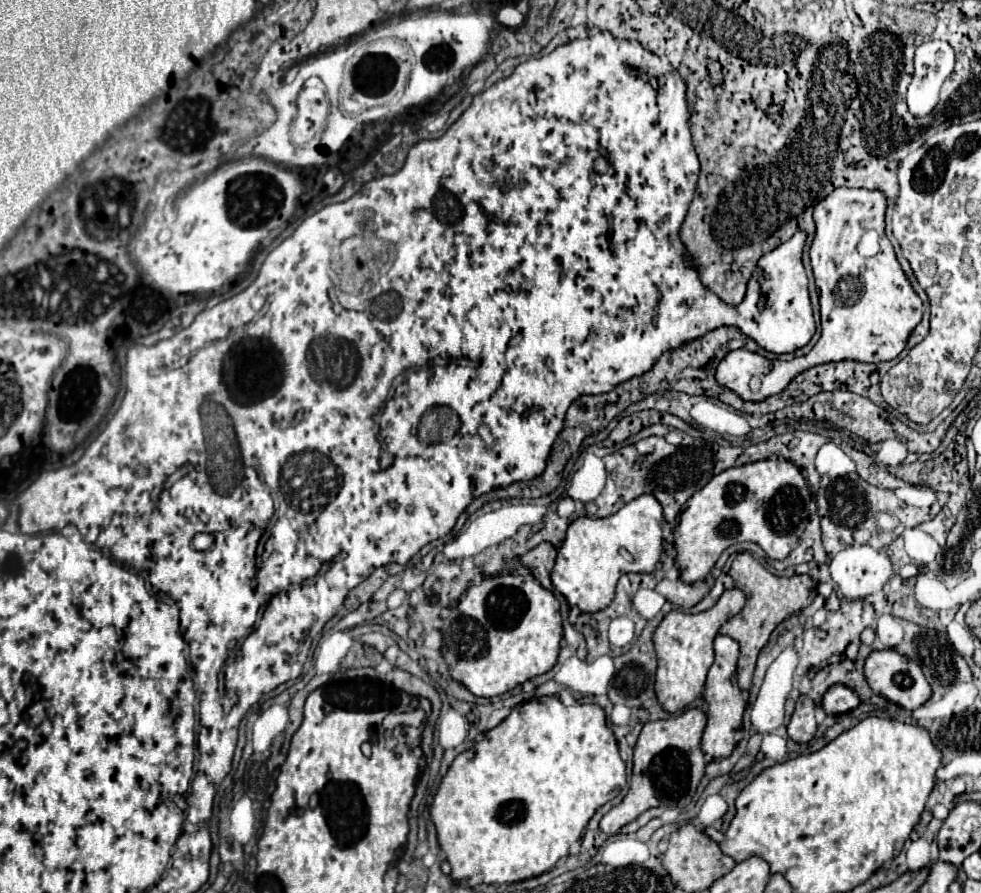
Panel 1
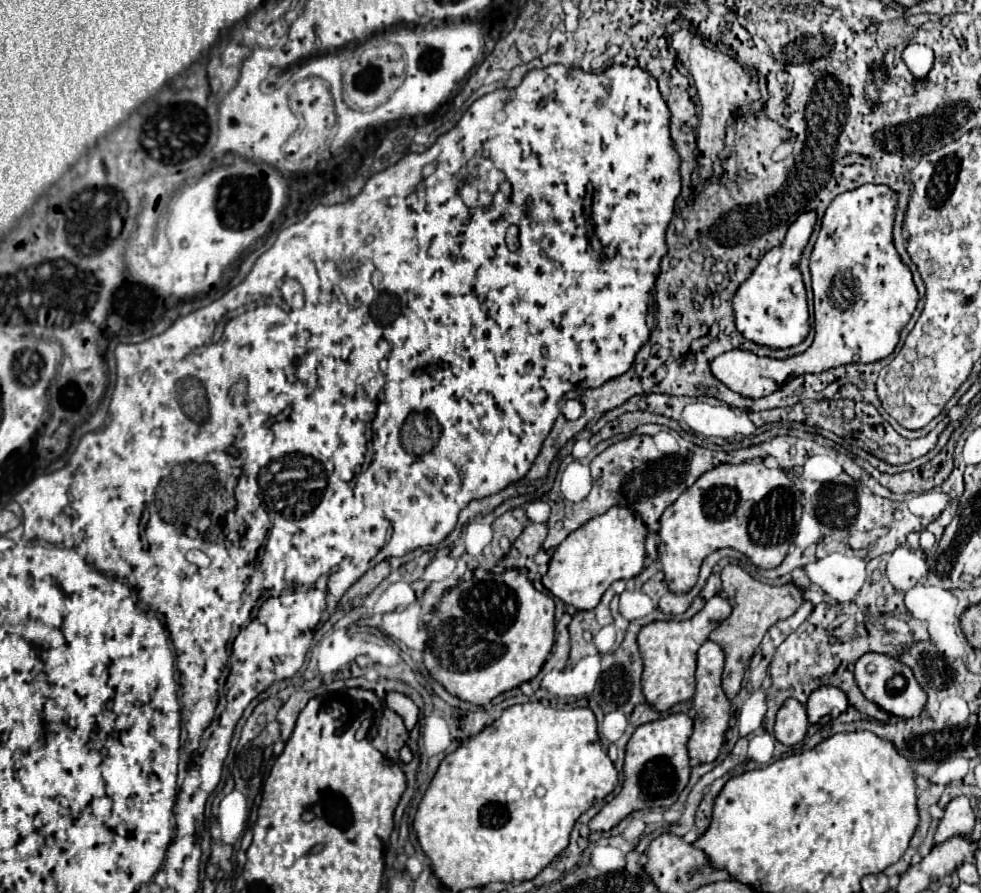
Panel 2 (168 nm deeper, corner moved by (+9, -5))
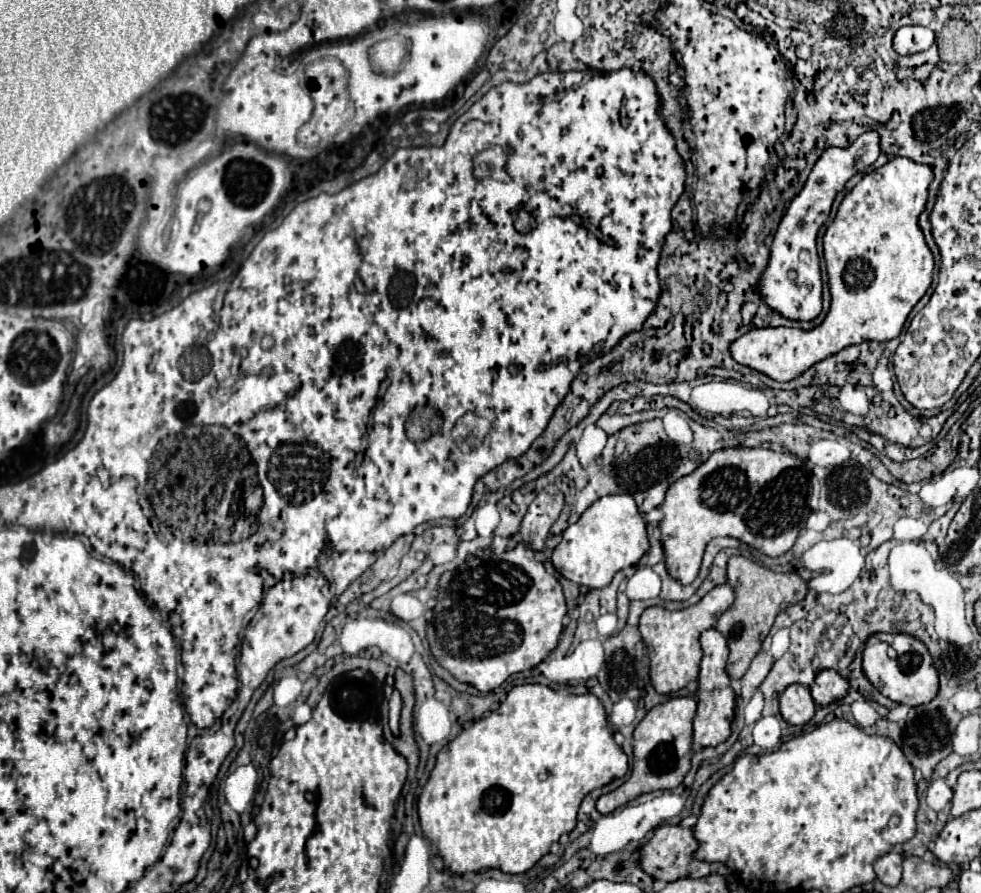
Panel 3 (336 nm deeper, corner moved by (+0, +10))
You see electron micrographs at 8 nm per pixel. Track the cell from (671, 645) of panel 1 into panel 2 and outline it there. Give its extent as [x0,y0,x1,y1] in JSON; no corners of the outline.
[637,596,731,712]

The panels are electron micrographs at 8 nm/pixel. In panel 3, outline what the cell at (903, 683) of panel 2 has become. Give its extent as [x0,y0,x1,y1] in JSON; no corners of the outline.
[862,633,938,707]

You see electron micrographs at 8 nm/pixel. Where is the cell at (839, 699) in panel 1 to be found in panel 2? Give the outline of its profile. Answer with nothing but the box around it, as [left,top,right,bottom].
[805,686,847,724]

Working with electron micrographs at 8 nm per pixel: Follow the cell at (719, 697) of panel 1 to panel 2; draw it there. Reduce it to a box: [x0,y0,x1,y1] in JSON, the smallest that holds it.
[689,640,731,762]

